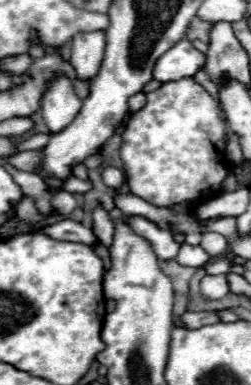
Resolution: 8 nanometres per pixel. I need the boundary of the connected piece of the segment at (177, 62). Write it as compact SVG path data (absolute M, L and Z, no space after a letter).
M183 38L157 60L157 66L153 68L153 78L159 82L181 80L193 76L203 66L205 66L205 54L195 50L193 44Z

